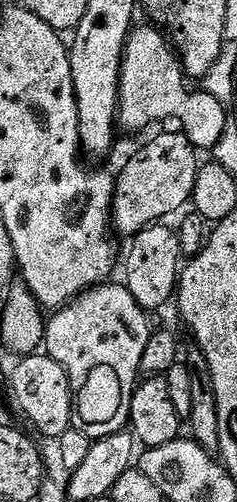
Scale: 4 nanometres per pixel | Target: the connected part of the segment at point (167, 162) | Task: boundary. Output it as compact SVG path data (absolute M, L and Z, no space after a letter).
M179 130L156 135L115 176L110 223L115 234L135 237L139 231L161 222L163 215L172 215L189 206L196 184L198 151Z

